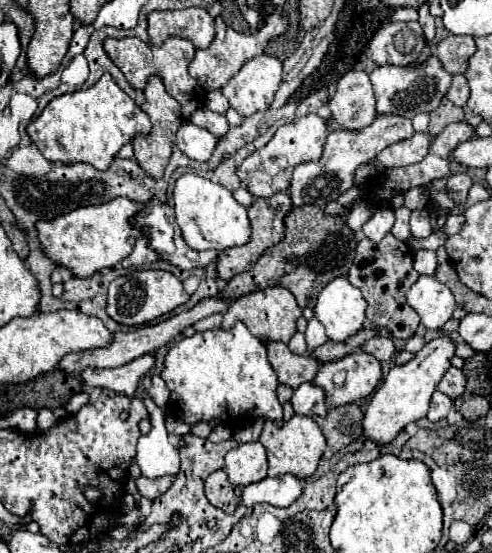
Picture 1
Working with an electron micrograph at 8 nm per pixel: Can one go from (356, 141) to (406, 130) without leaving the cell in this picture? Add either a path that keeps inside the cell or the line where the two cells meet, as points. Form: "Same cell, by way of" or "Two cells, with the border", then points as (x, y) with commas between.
Same cell, by way of (381, 134)

